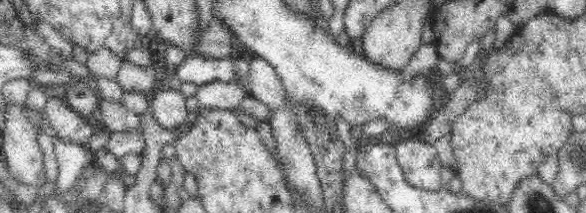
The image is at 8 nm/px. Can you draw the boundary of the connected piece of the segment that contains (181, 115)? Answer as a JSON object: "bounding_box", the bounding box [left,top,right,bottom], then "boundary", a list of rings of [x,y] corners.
{"bounding_box":[149,87,187,130],"boundary":[[[160,87],[149,98],[152,115],[167,130],[177,129],[184,121],[187,110],[187,99],[180,91],[174,91],[169,87]]]}

